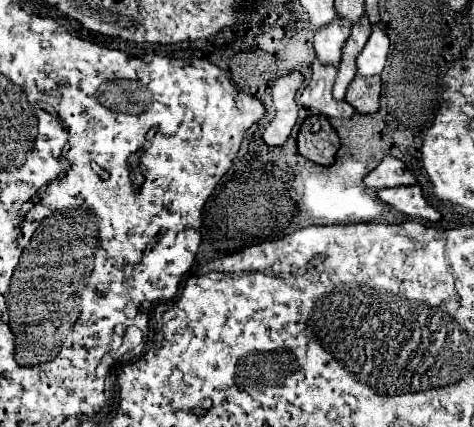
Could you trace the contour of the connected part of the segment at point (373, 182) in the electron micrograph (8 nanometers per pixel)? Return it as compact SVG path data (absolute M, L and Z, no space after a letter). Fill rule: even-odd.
M385 155L383 161L365 177L365 185L373 189L381 187L397 187L397 185L413 185L417 183L415 175L393 155Z

